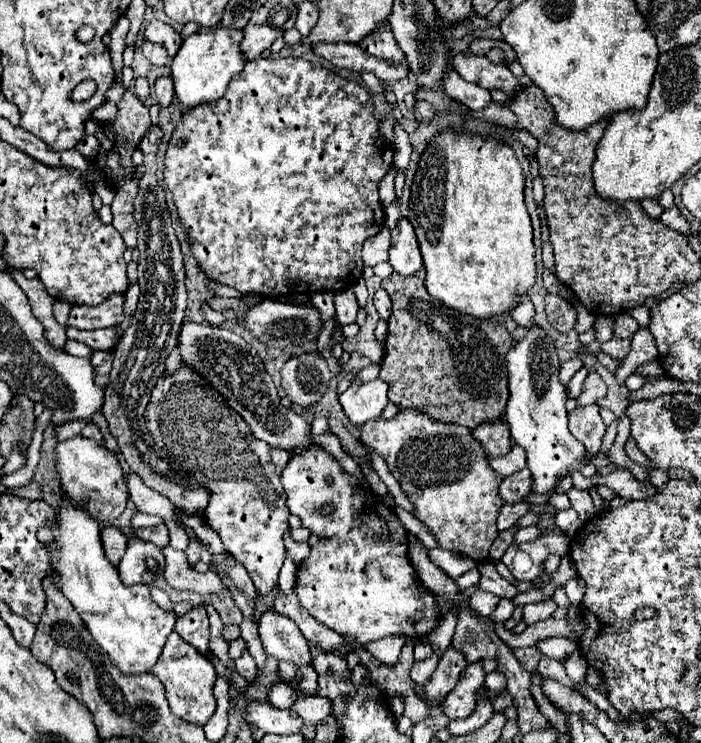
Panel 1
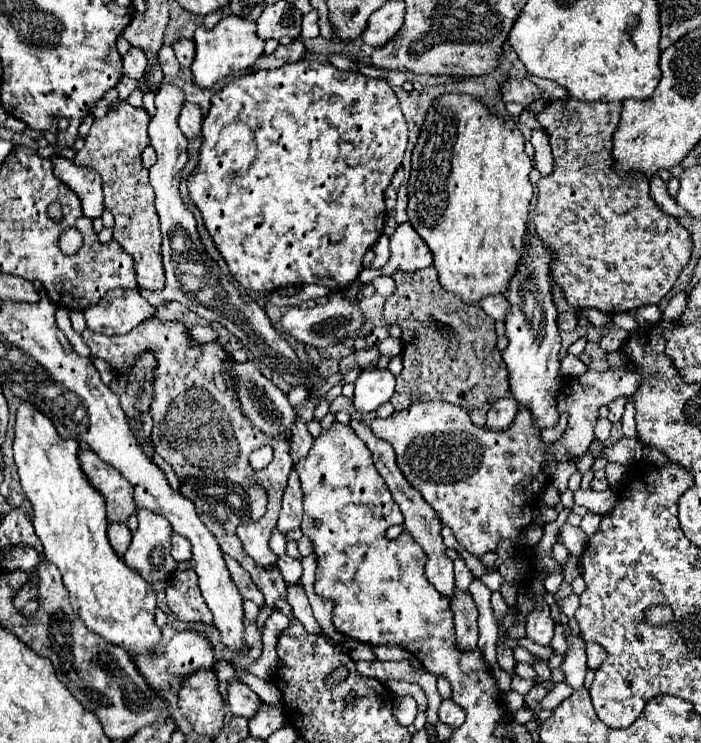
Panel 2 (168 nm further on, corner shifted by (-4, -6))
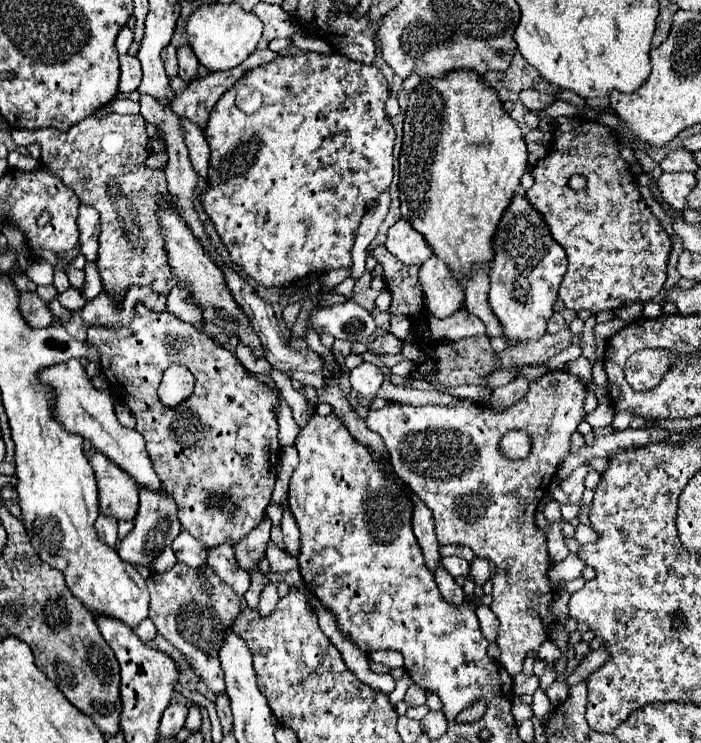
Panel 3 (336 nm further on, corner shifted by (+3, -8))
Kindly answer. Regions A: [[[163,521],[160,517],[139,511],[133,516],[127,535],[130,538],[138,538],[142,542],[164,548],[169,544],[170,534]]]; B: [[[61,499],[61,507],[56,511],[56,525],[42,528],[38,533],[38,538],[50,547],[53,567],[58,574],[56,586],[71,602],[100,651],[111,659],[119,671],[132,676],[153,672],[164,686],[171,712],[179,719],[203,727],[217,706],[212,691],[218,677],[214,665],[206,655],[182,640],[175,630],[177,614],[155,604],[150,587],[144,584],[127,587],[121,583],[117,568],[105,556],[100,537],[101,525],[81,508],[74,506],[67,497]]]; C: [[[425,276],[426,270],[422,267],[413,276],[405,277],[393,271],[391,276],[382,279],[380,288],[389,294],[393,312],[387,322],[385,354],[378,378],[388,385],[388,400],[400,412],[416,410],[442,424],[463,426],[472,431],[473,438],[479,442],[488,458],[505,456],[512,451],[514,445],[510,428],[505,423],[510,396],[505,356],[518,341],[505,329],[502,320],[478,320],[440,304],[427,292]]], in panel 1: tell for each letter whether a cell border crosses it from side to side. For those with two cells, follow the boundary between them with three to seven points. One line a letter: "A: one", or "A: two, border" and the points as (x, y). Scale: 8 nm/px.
A: two, border (163, 523), (154, 526), (136, 526), (130, 529)
B: two, border (175, 630), (166, 638), (160, 654), (150, 671)
C: two, border (504, 422), (482, 423), (472, 431)

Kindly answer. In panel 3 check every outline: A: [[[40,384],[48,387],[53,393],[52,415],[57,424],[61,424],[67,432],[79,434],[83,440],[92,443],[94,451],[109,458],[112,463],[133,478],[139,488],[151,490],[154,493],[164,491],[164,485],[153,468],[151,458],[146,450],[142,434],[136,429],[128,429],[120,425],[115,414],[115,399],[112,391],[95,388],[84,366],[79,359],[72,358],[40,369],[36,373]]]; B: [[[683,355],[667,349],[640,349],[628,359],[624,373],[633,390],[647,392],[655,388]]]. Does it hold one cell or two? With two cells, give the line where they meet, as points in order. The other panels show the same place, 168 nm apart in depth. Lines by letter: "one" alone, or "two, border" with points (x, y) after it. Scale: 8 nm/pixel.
A: one
B: one

